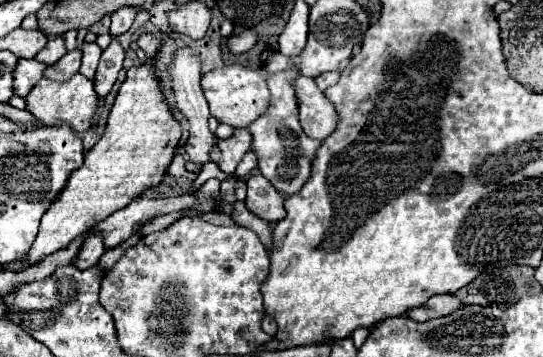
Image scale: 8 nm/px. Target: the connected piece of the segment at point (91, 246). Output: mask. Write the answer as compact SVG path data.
M90 232L82 244L82 250L78 252L78 258L76 258L76 268L80 270L86 270L86 268L92 268L96 266L96 262L100 260L100 256L104 254L104 234L102 232Z

